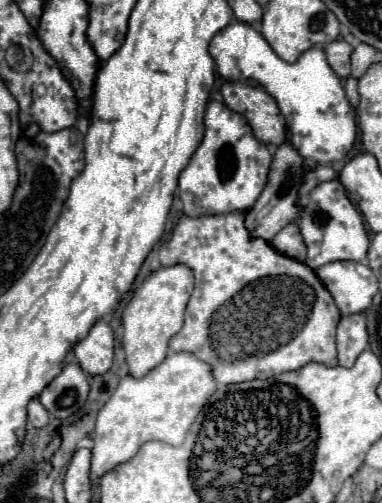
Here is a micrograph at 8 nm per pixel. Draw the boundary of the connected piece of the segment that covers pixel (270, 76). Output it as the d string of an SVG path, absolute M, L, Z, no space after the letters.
M232 21L212 39L210 53L218 65L218 73L224 79L254 79L276 99L278 109L290 127L290 145L306 161L334 163L344 159L352 149L356 139L356 115L346 99L340 79L328 67L320 47L312 47L304 51L294 63L286 63L272 51L266 39L256 29L252 29L252 25Z

